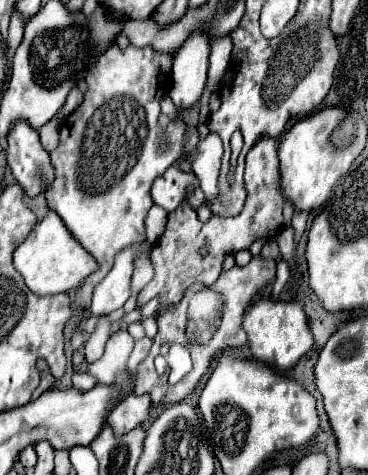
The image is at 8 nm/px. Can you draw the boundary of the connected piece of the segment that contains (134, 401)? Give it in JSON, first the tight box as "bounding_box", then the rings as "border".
{"bounding_box":[107,395,151,433],"border":[[[127,395],[115,409],[109,413],[107,423],[113,425],[115,433],[129,433],[141,423],[149,421],[151,397],[149,395]]]}

